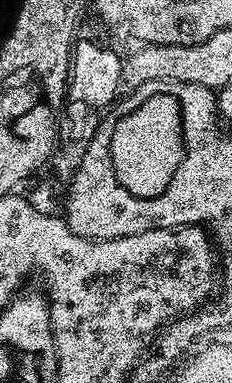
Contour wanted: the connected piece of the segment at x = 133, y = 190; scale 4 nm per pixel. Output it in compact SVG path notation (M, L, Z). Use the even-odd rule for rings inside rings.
M156 84L150 97L138 101L130 115L117 119L111 144L113 171L121 187L125 187L125 191L129 191L134 197L149 199L155 193L165 195L175 184L175 171L181 168L179 161L187 158L186 151L179 149L181 127L177 109L181 107L181 97L171 91L161 91L161 86Z

